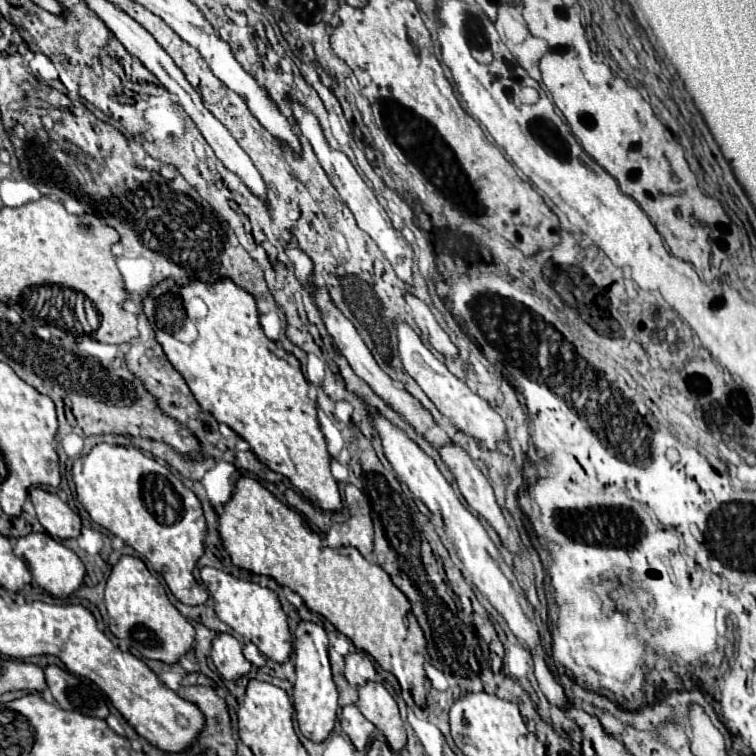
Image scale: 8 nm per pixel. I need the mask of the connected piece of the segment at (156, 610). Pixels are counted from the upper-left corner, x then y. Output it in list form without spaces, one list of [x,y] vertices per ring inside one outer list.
[[[123,555],[115,563],[105,587],[105,607],[109,613],[111,633],[129,643],[131,649],[145,659],[159,659],[169,665],[177,663],[195,641],[195,629],[175,609],[159,579],[151,575],[139,557]]]

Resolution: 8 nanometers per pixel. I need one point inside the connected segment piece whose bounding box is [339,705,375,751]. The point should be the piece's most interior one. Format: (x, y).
(358, 729)

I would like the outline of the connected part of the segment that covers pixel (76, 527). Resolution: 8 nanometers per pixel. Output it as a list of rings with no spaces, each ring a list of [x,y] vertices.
[[[39,487],[29,489],[29,499],[35,505],[35,513],[39,523],[51,537],[57,539],[71,539],[81,533],[81,519],[77,513],[69,509],[55,493],[47,493]]]

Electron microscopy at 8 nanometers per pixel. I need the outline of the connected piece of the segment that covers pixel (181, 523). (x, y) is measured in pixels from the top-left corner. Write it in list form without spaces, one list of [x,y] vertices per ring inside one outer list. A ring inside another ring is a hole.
[[[99,443],[89,455],[75,459],[71,475],[77,499],[91,519],[145,557],[183,605],[201,605],[207,601],[207,591],[193,577],[195,563],[203,555],[205,517],[195,493],[169,467],[135,447]]]

